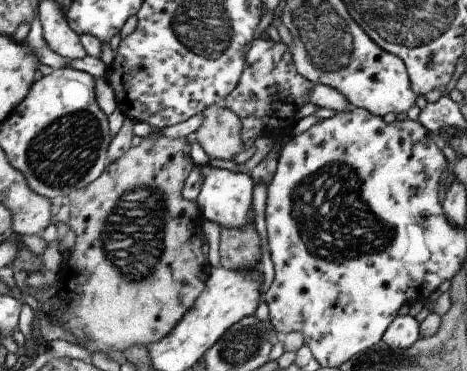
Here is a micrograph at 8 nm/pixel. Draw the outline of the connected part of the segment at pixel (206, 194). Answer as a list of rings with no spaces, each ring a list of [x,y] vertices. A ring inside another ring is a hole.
[[[199,166],[204,180],[195,199],[200,214],[208,221],[215,221],[220,227],[227,229],[242,229],[251,221],[252,212],[252,179],[247,173],[233,173],[226,169],[216,169],[210,166]]]

